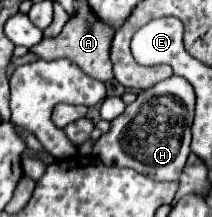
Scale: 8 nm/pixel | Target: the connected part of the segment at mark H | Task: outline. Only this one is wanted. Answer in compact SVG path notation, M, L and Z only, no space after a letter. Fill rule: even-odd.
M173 75L151 89L145 89L137 95L137 99L125 107L125 111L111 121L109 133L101 135L93 145L93 155L97 155L105 165L113 167L129 167L141 175L147 175L155 181L177 181L187 157L189 157L189 143L191 143L191 123L195 117L195 93L189 81L179 75Z

